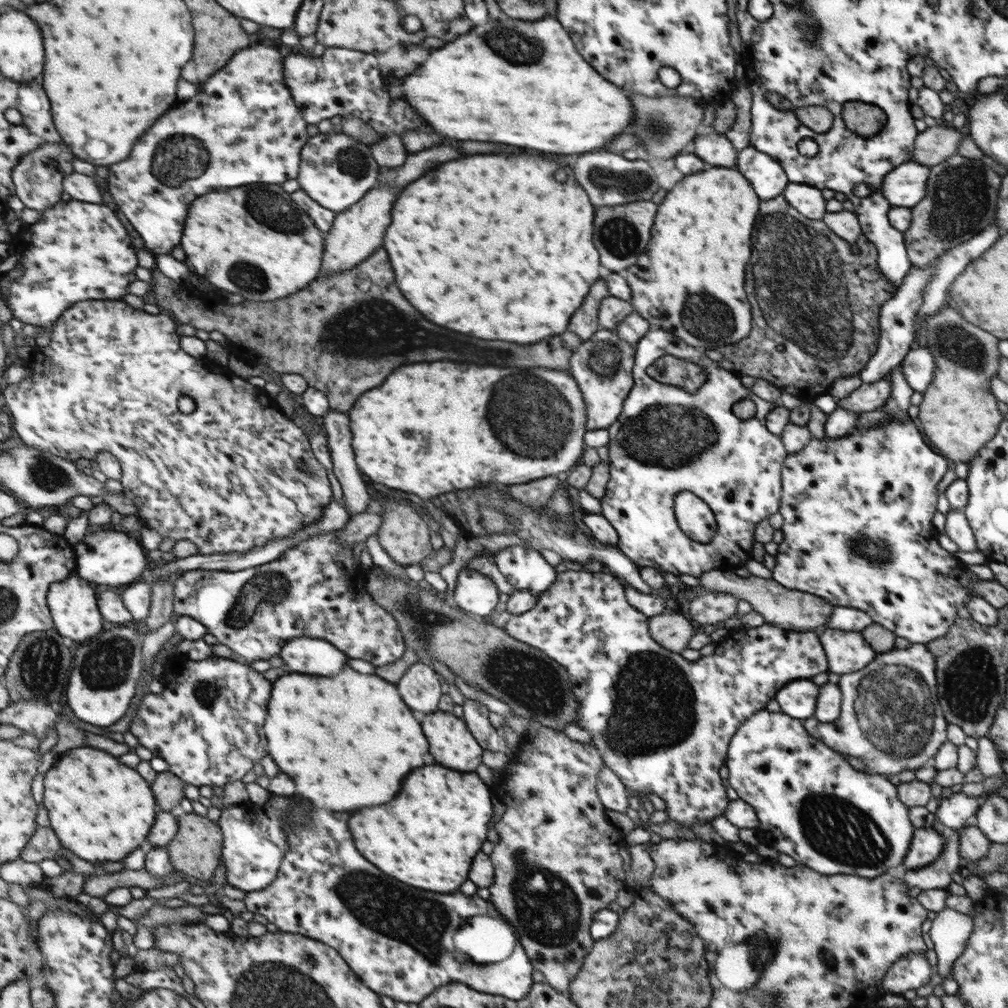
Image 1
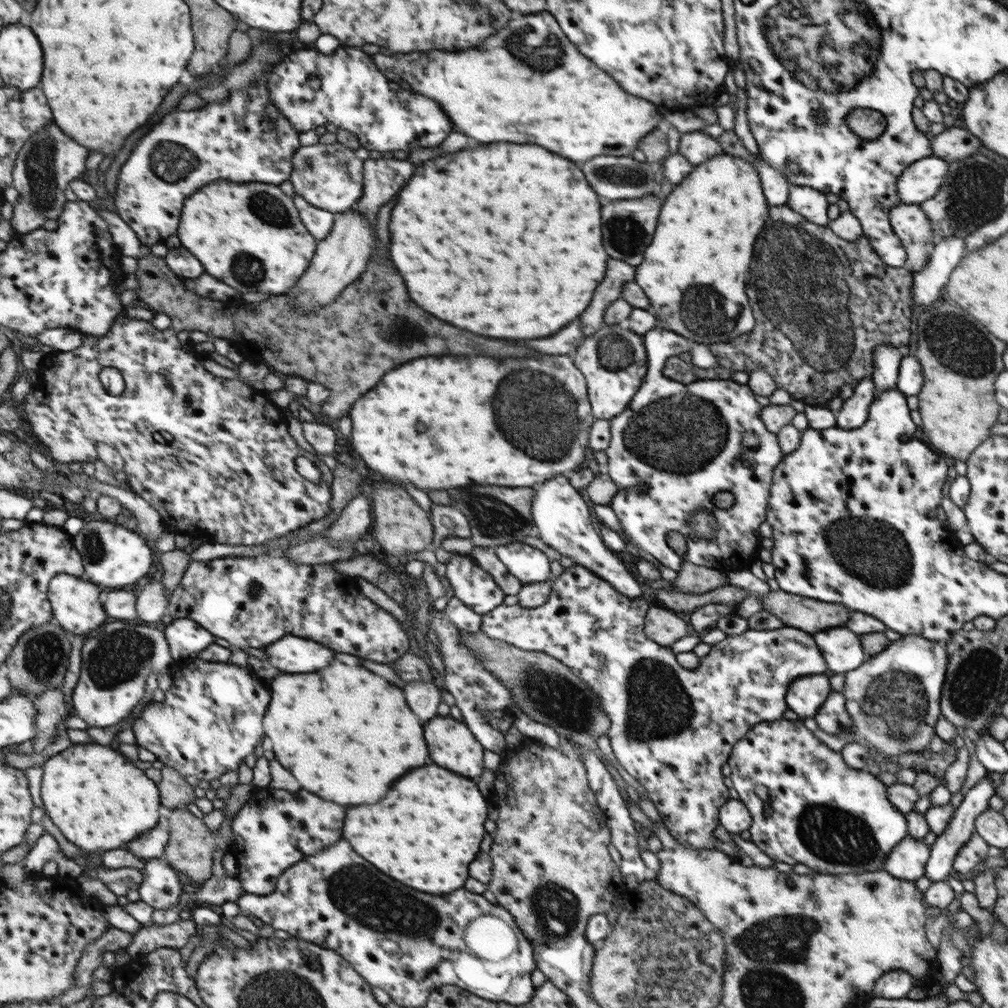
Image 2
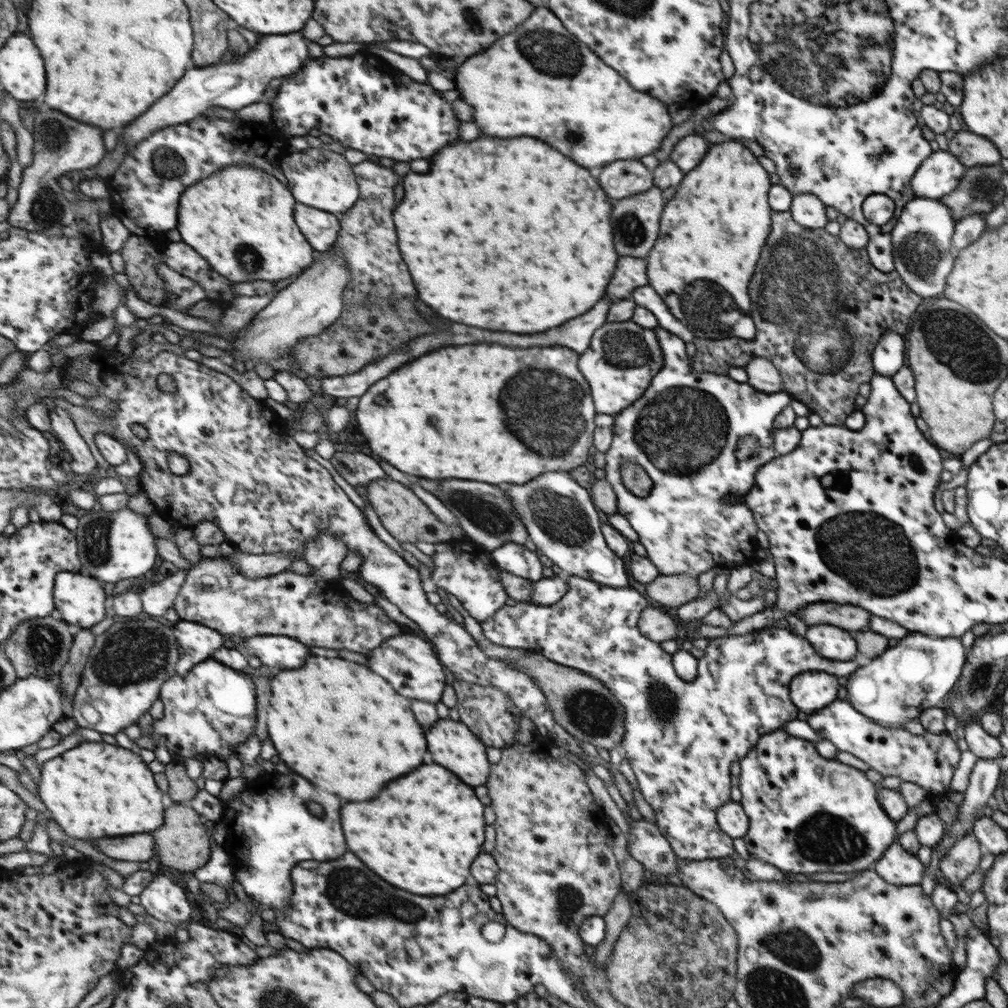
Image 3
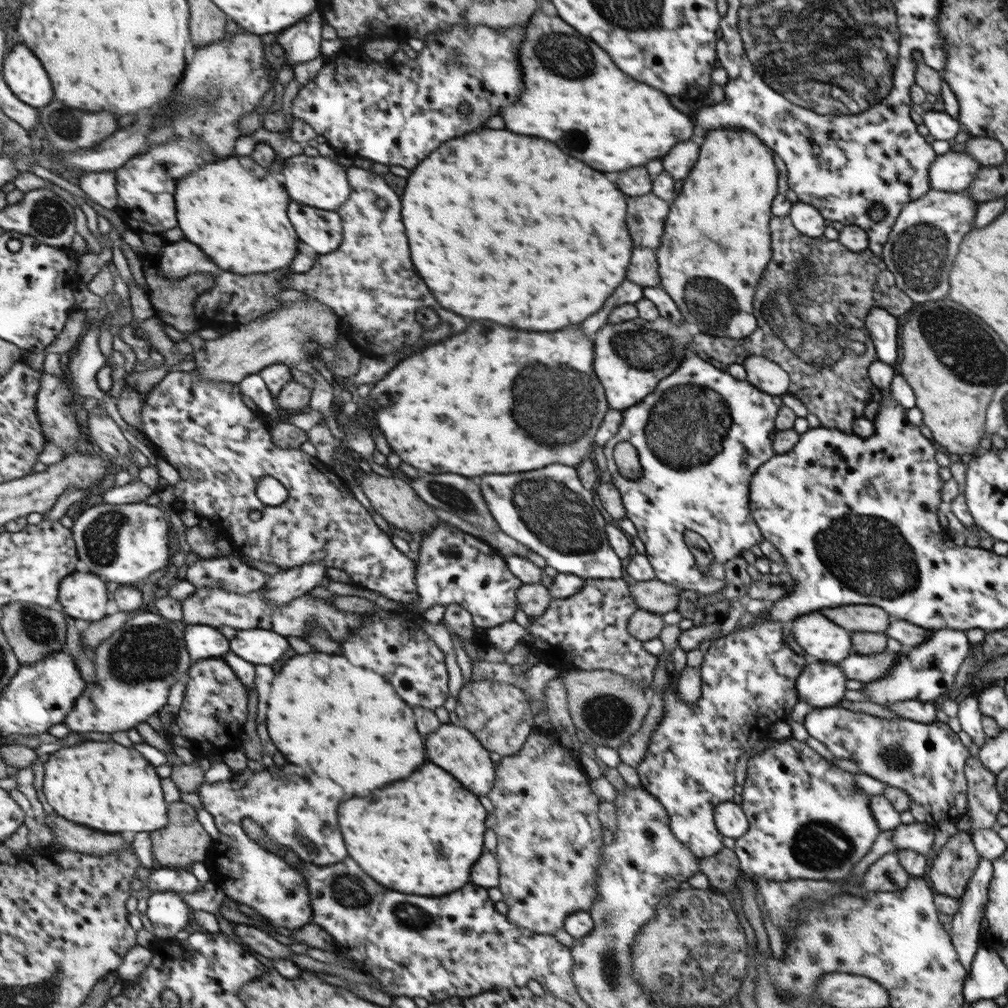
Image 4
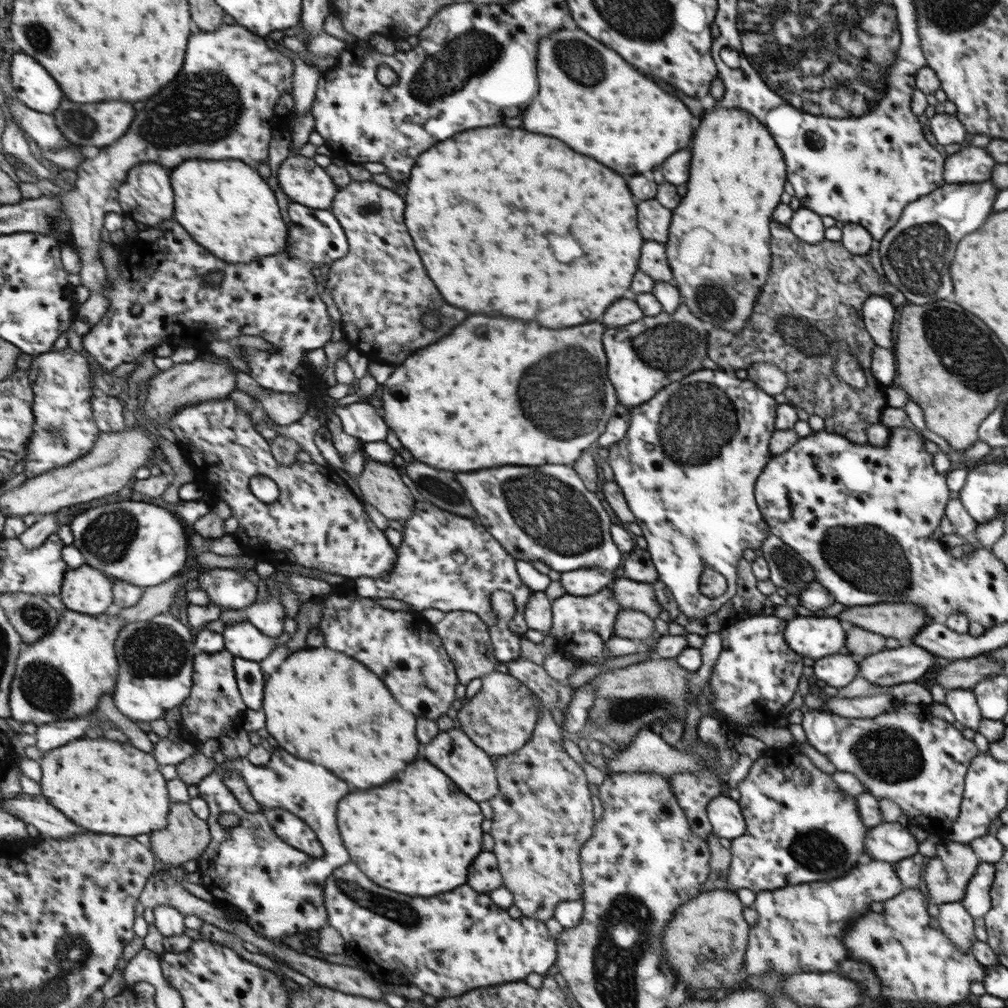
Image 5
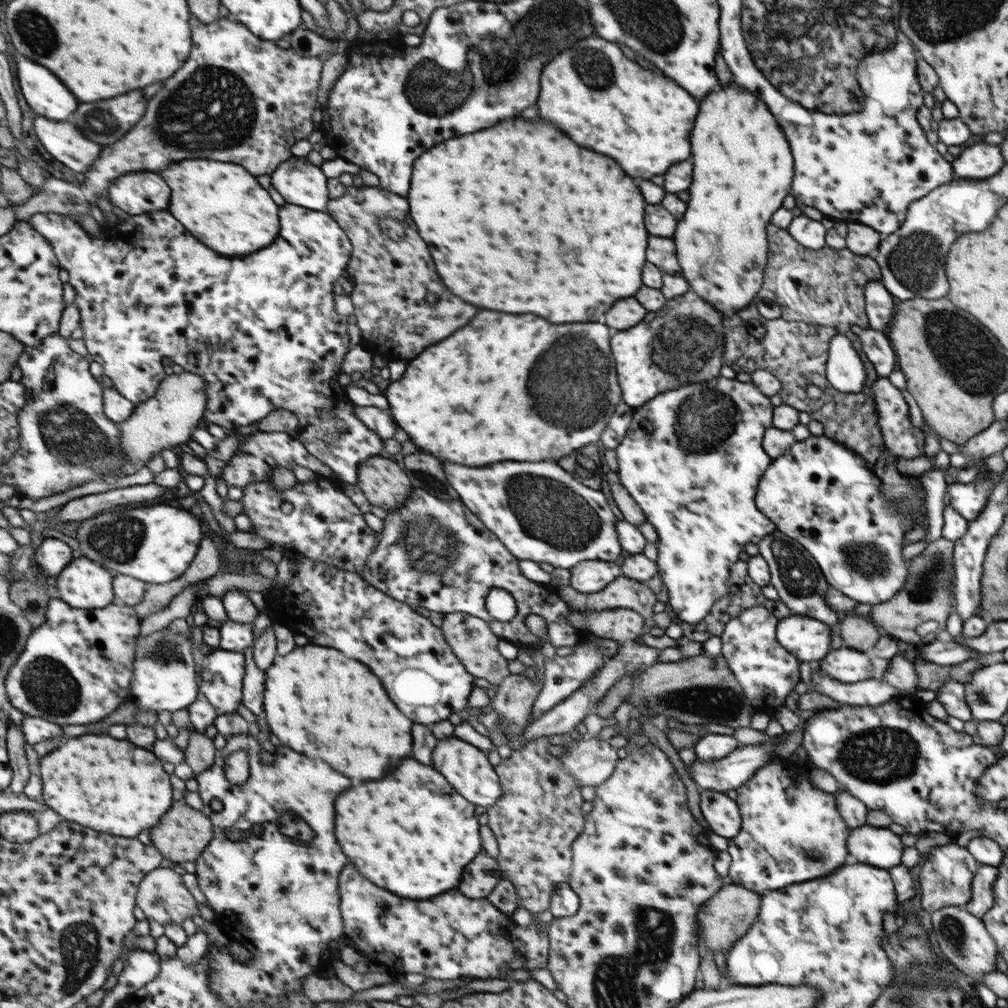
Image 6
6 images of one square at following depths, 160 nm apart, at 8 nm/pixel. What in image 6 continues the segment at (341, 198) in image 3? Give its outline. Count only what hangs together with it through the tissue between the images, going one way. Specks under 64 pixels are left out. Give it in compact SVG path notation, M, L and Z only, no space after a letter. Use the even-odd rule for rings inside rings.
M293 157L282 163L273 174L273 186L283 194L286 203L327 211L332 200L329 178L319 166L313 166L307 157Z

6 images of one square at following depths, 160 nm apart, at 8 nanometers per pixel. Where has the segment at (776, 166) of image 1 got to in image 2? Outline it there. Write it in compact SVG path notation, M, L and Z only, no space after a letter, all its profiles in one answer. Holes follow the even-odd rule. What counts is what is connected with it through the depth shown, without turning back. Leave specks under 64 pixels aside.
M757 154L755 161L750 164L755 169L757 176L760 176L760 185L765 194L765 200L769 202L769 206L780 206L788 203L788 191L790 190L789 182L784 174L777 172L773 166L767 165Z

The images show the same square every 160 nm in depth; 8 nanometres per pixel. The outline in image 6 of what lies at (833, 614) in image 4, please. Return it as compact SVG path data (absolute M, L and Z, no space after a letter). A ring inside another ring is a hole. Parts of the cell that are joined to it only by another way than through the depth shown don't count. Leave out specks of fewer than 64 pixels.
M941 537L928 542L920 554L909 560L904 586L891 599L873 604L868 614L869 620L882 633L896 639L901 646L921 646L944 635L945 620L952 618L955 605L955 568L952 559L954 549L955 545L950 540Z

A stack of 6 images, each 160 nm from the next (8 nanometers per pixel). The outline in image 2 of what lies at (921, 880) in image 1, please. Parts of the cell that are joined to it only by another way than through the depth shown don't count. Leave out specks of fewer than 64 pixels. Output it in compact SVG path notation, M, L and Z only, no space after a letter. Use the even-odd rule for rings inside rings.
M986 775L981 778L973 788L965 792L962 796L961 802L954 809L952 818L949 819L945 830L938 834L935 841L928 847L931 849L931 854L928 856L927 866L925 867L924 876L926 876L932 883L945 881L947 875L953 874L952 862L957 854L957 851L968 841L968 838L974 833L974 820L978 814L985 812L987 807L987 800L995 793L995 788L991 784L990 776Z

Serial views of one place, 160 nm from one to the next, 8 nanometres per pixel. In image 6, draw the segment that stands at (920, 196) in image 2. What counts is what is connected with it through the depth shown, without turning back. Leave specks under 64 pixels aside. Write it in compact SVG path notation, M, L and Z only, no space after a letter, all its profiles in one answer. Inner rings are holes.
M985 142L968 146L953 159L953 172L958 179L983 180L1000 172L1005 164L1000 145Z

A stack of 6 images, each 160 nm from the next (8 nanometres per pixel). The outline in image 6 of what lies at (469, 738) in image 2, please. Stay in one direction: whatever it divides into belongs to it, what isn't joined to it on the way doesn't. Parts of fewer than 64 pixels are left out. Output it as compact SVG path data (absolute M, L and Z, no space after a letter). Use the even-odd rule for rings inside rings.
M454 736L437 741L433 748L433 768L437 768L437 772L441 772L445 780L449 780L449 784L453 784L453 788L461 792L461 796L471 804L486 808L492 806L502 795L500 782L497 782L493 766L487 762L483 751L479 752L475 746Z

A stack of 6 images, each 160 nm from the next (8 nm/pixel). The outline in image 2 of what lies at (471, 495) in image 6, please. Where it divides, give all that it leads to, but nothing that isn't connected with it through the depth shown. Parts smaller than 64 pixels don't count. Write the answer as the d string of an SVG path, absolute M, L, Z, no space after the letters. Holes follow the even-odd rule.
M556 476L553 480L545 480L531 488L533 500L530 502L530 515L539 540L549 548L557 550L560 556L570 558L574 564L586 568L601 580L608 581L618 593L633 598L639 597L639 584L631 578L623 562L601 542L601 534L597 534L597 530L591 526L587 504L583 502L575 486L567 482L567 477Z

